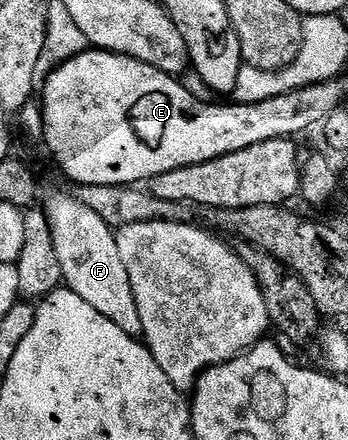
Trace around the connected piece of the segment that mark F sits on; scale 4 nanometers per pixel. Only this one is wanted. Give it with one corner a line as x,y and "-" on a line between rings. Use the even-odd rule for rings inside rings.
71,191
56,192
42,205
42,211
48,218
48,225
54,238
54,254
58,254
58,266
62,266
63,283
71,292
78,294
78,298
90,302
98,314
110,318
114,326
126,330
126,334
140,338
143,337
142,320
138,318
138,302
134,302
134,290
130,290
130,277
126,275
126,266
122,263
122,254
118,254
116,232
90,206
76,199

